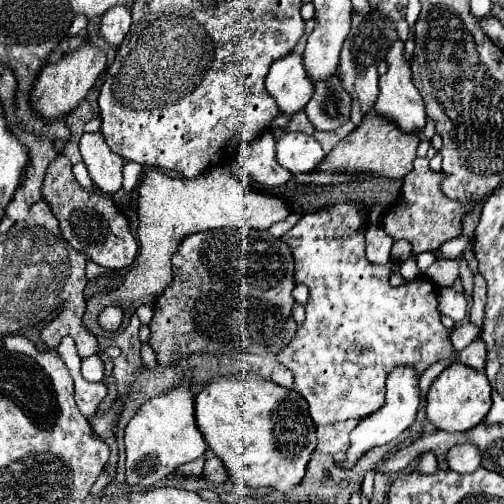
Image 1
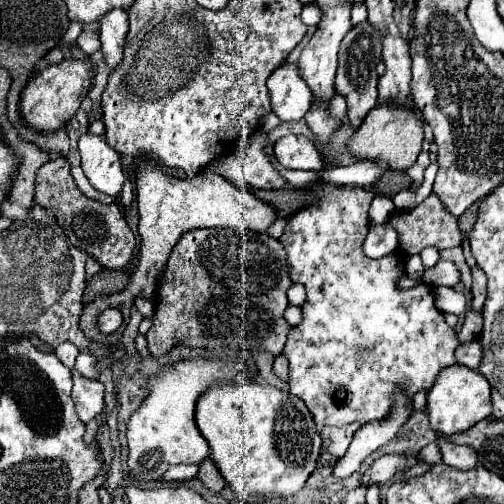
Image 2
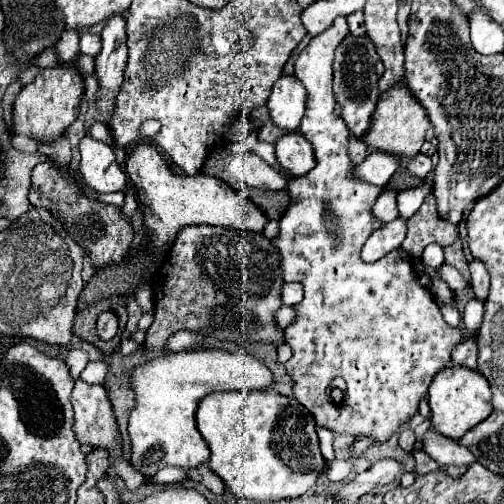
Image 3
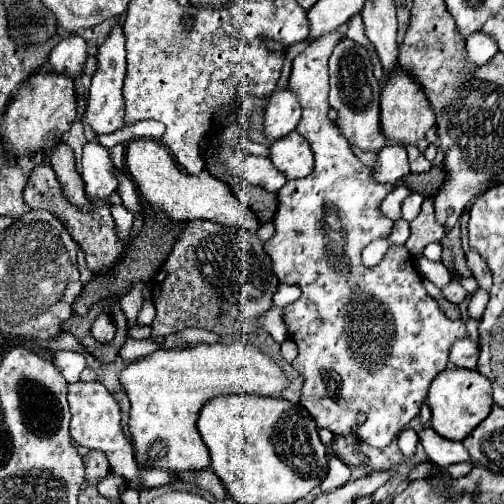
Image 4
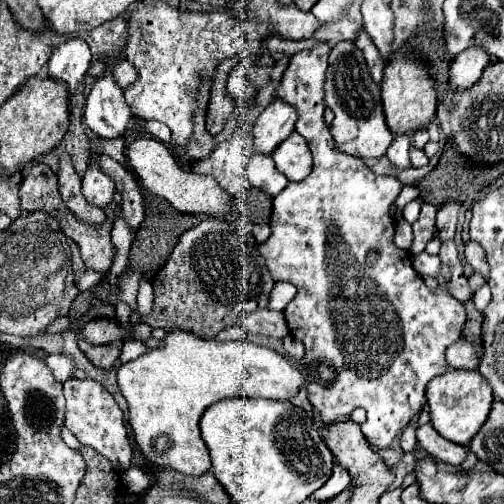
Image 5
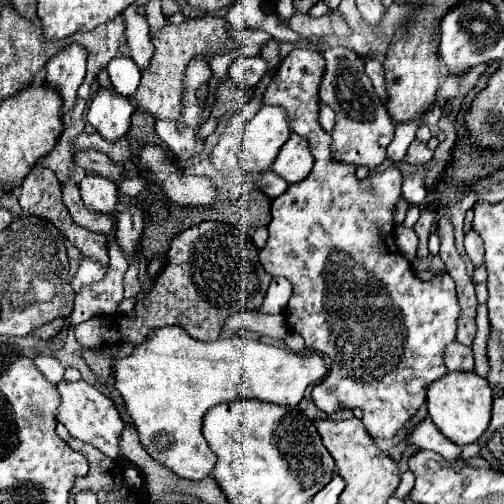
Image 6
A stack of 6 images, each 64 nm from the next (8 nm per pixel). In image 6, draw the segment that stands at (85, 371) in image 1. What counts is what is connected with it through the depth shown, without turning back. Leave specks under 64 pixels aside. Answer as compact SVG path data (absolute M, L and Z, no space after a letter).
M36 356L32 362L36 362L36 366L40 368L40 372L42 372L42 376L48 380L48 382L52 382L52 384L56 384L60 378L64 378L64 368L60 366L60 362L56 360L56 358L52 358L52 356Z

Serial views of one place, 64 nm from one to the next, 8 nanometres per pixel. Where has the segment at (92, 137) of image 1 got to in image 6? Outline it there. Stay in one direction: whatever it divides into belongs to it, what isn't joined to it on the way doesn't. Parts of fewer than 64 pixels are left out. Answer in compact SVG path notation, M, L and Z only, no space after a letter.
M90 176L80 182L80 194L86 208L92 208L94 212L112 214L118 206L118 192L112 180L102 176Z

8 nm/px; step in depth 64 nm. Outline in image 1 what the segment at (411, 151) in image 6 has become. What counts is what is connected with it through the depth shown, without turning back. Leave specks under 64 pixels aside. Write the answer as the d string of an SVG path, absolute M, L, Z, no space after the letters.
M416 158L412 172L404 178L404 188L400 194L400 200L386 212L382 218L384 230L394 238L394 240L408 240L412 244L412 254L420 254L426 250L436 252L444 240L452 240L460 236L460 226L462 226L462 216L474 208L476 202L460 204L450 198L446 198L440 190L442 174L434 174L428 168L428 158Z

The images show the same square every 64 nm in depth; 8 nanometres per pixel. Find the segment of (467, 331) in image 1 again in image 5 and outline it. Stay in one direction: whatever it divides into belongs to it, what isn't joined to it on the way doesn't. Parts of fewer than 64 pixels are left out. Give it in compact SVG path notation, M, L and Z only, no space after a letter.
M482 286L482 288L478 288L478 290L474 292L474 298L472 298L472 302L474 302L476 310L484 310L484 308L488 306L488 302L490 302L490 288L488 288L488 286Z

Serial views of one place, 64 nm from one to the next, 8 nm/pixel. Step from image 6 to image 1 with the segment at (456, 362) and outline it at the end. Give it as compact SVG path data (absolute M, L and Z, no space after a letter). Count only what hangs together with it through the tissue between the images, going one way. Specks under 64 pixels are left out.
M476 338L472 344L468 344L464 350L458 352L458 362L474 368L474 370L484 370L484 364L486 364L486 344Z

